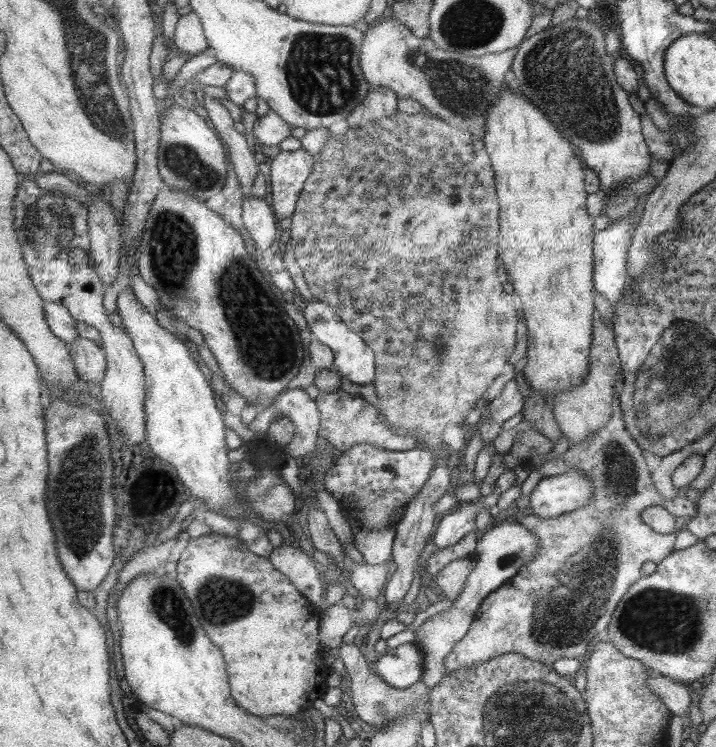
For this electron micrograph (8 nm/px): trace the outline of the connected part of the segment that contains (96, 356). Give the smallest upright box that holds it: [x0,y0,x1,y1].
[68,337,107,385]

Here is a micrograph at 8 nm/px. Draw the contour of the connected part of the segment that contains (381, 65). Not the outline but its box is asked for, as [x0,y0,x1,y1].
[360,17,519,135]

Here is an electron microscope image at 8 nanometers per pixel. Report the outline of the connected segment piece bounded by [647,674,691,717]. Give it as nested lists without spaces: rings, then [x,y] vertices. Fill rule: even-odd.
[[[659,674],[650,675],[650,678],[647,678],[647,685],[658,694],[663,704],[671,709],[672,715],[679,717],[683,713],[688,714],[691,702],[689,686]]]

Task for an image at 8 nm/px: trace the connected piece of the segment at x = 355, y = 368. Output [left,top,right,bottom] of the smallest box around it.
[301,301,374,386]

